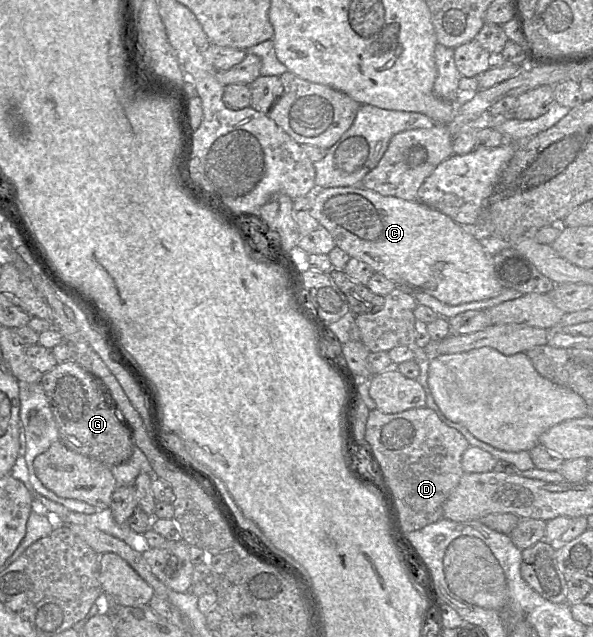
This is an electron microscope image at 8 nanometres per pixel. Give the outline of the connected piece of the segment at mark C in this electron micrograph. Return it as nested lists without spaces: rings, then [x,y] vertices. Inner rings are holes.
[[[333,187],[317,189],[312,196],[311,215],[324,227],[332,236],[336,246],[346,252],[350,257],[367,263],[374,271],[393,281],[397,286],[405,286],[415,292],[422,292],[431,295],[442,303],[455,306],[464,303],[486,300],[497,296],[503,289],[498,282],[493,256],[483,247],[483,245],[471,235],[464,227],[453,221],[449,216],[439,210],[429,207],[418,201],[408,201],[394,196],[383,196],[378,192],[360,187]]]

